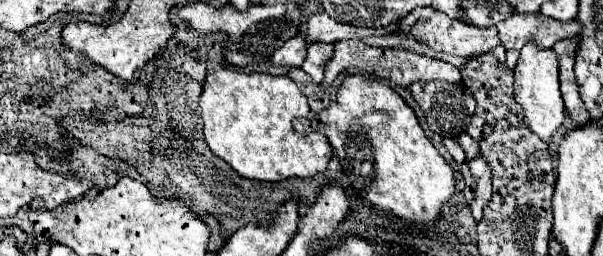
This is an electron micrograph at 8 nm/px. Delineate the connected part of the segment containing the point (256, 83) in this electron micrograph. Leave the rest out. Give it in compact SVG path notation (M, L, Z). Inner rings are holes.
M210 50L207 57L207 79L203 85L201 99L199 99L199 109L201 109L201 119L203 119L203 137L209 143L209 149L217 157L229 163L233 171L237 171L241 177L267 181L267 183L279 183L289 177L311 179L317 173L325 173L327 163L331 161L333 153L325 151L325 155L319 155L313 149L313 145L305 141L303 135L293 131L293 125L291 125L293 119L309 117L307 97L299 91L295 81L291 81L289 77L273 77L265 73L239 73L239 71L225 69L220 63L222 55L219 50Z

